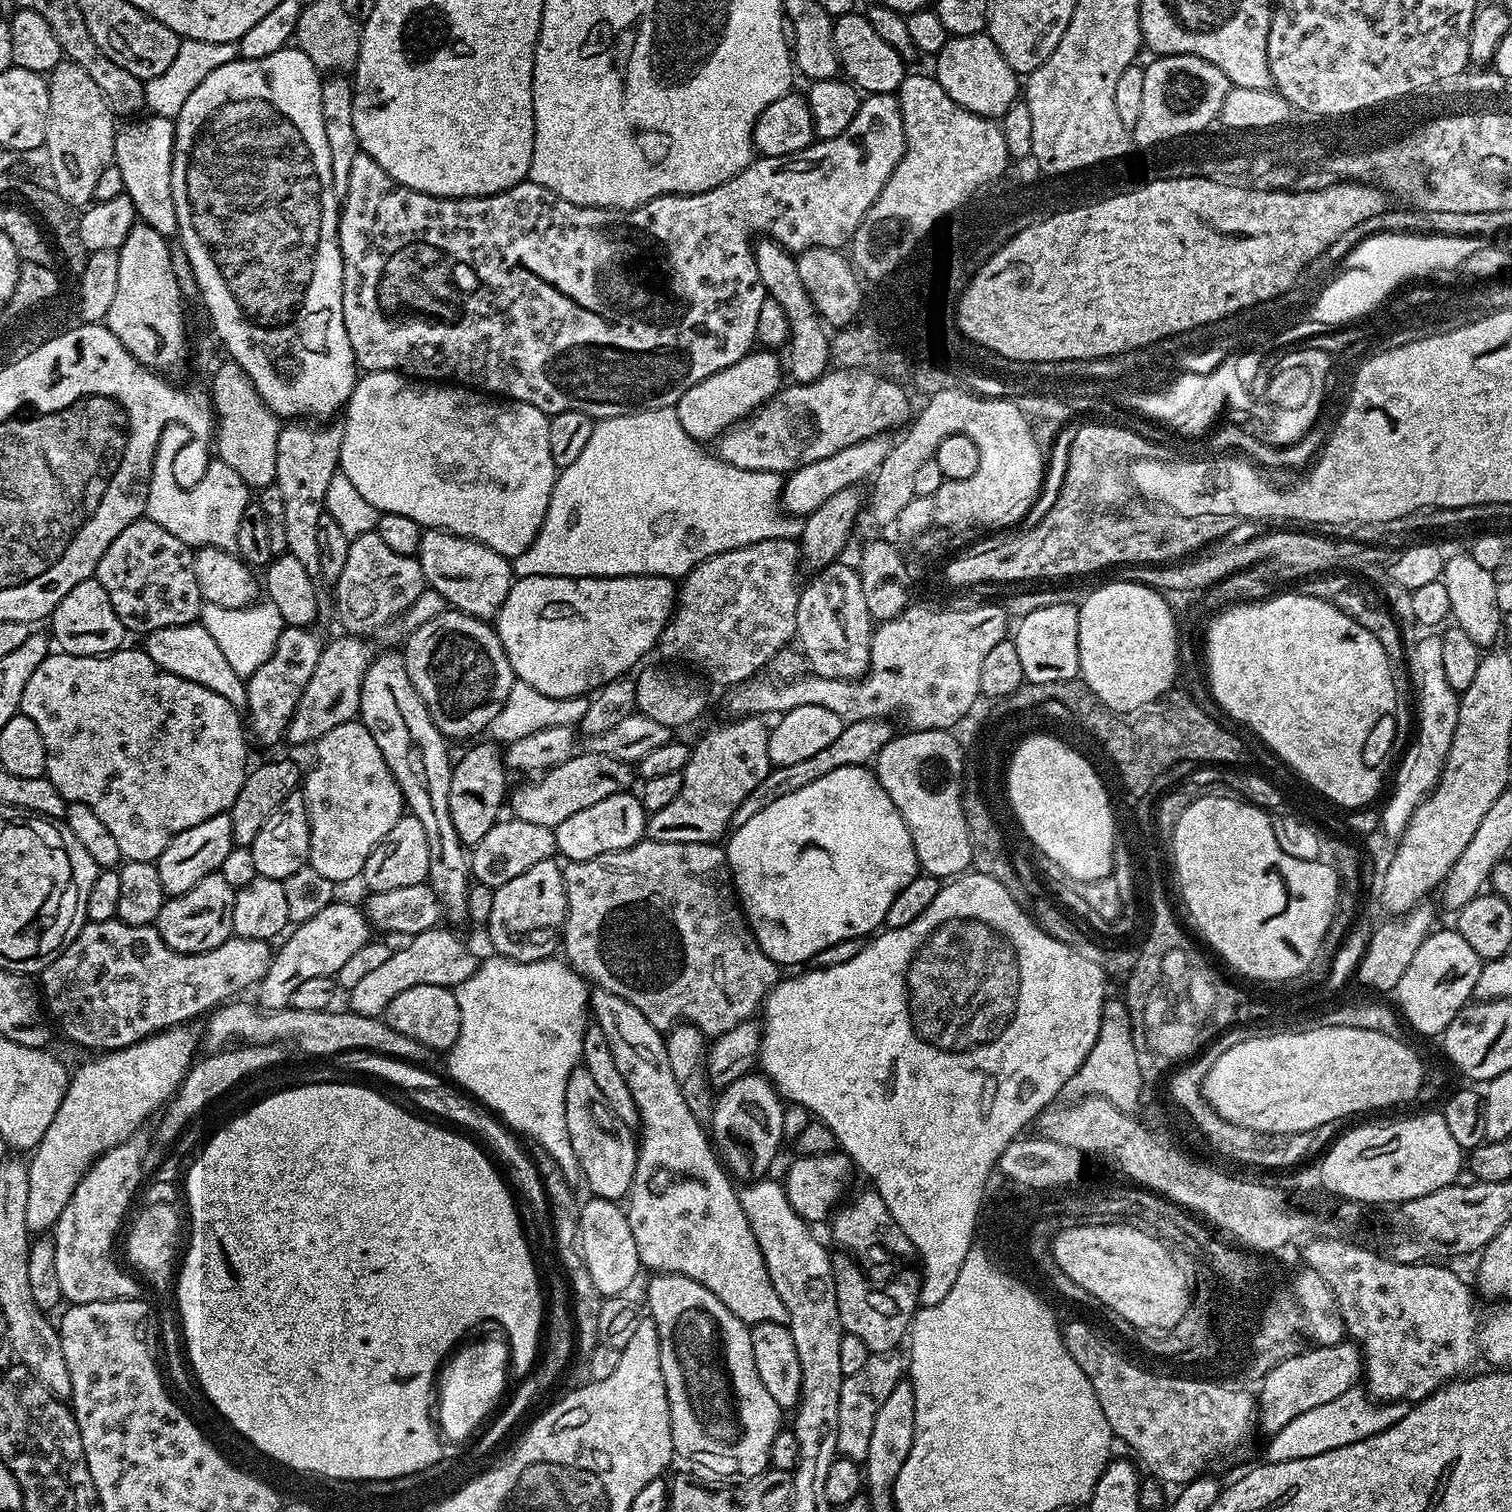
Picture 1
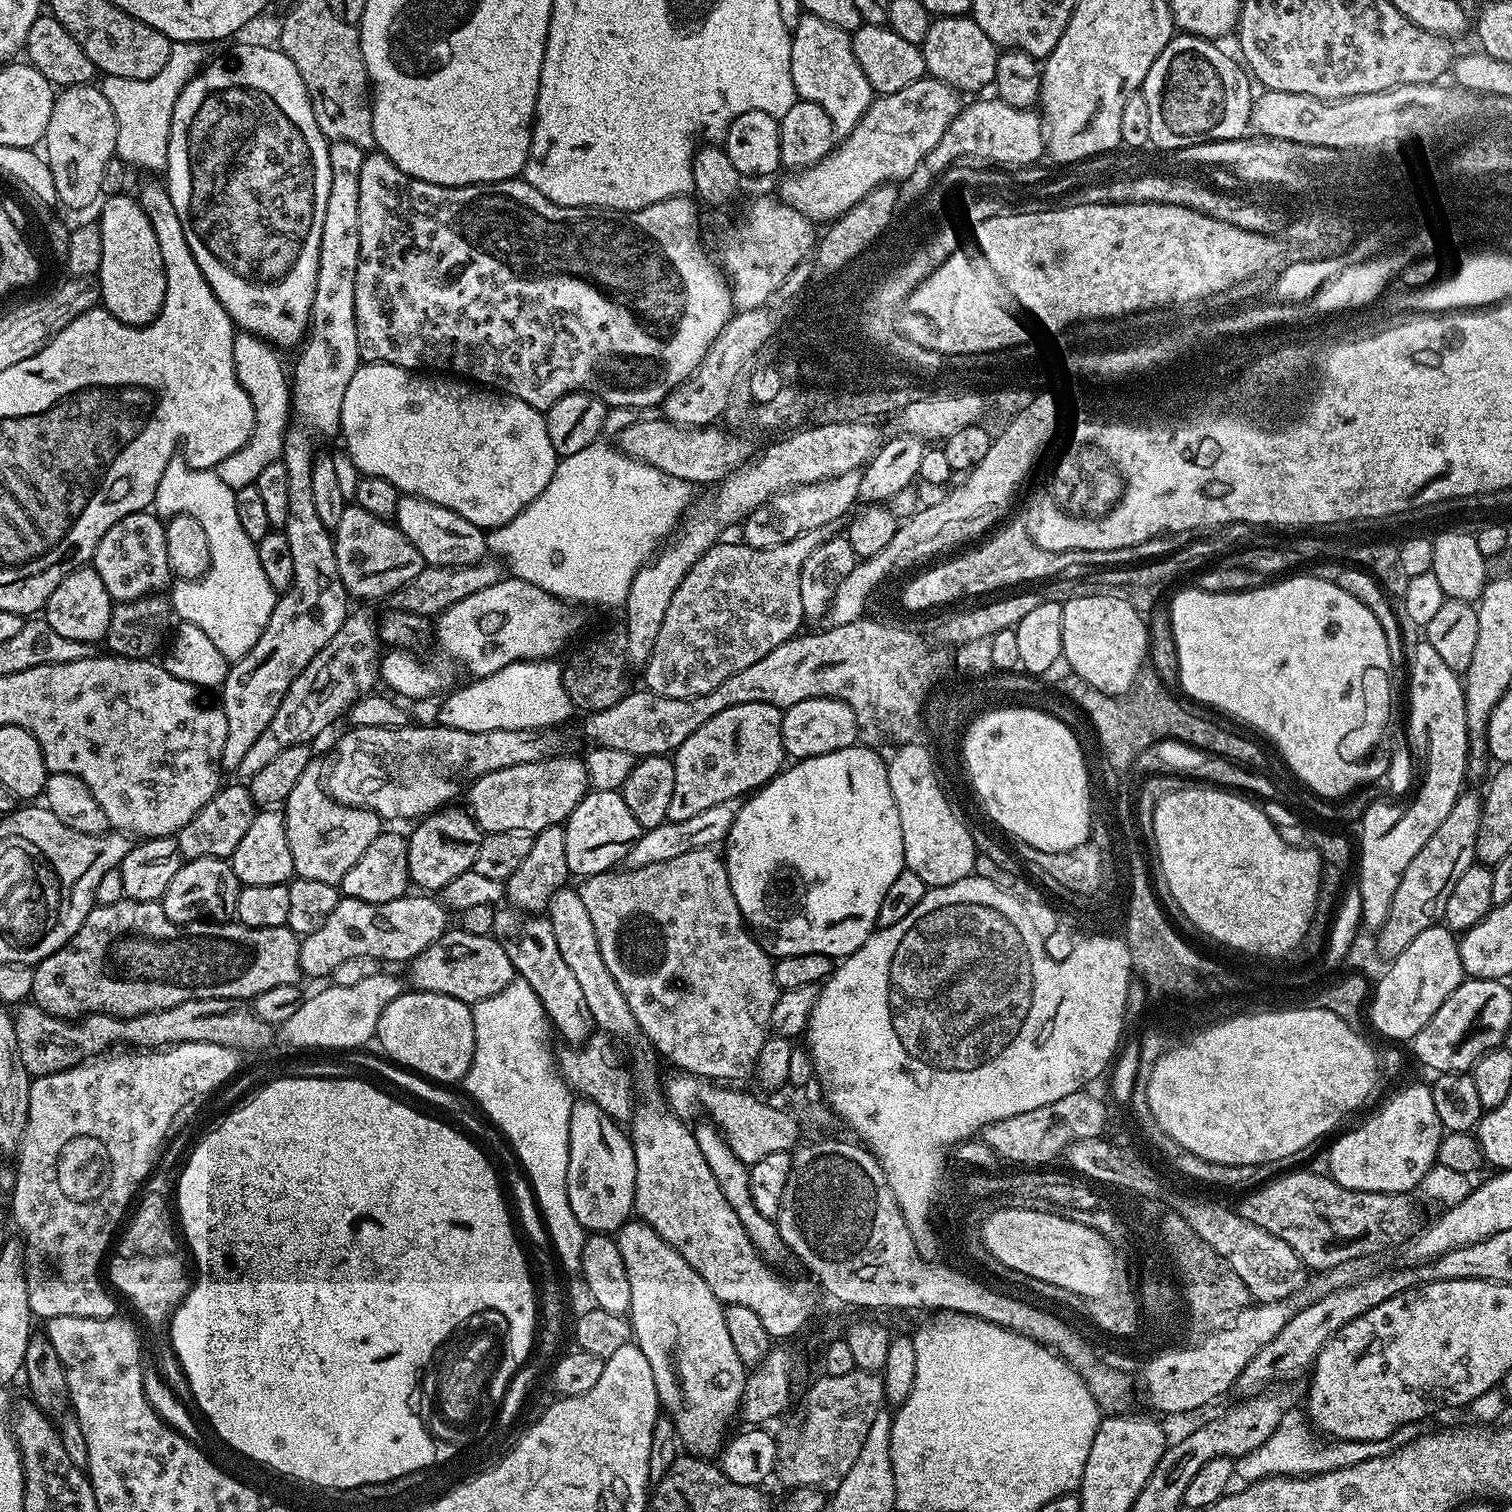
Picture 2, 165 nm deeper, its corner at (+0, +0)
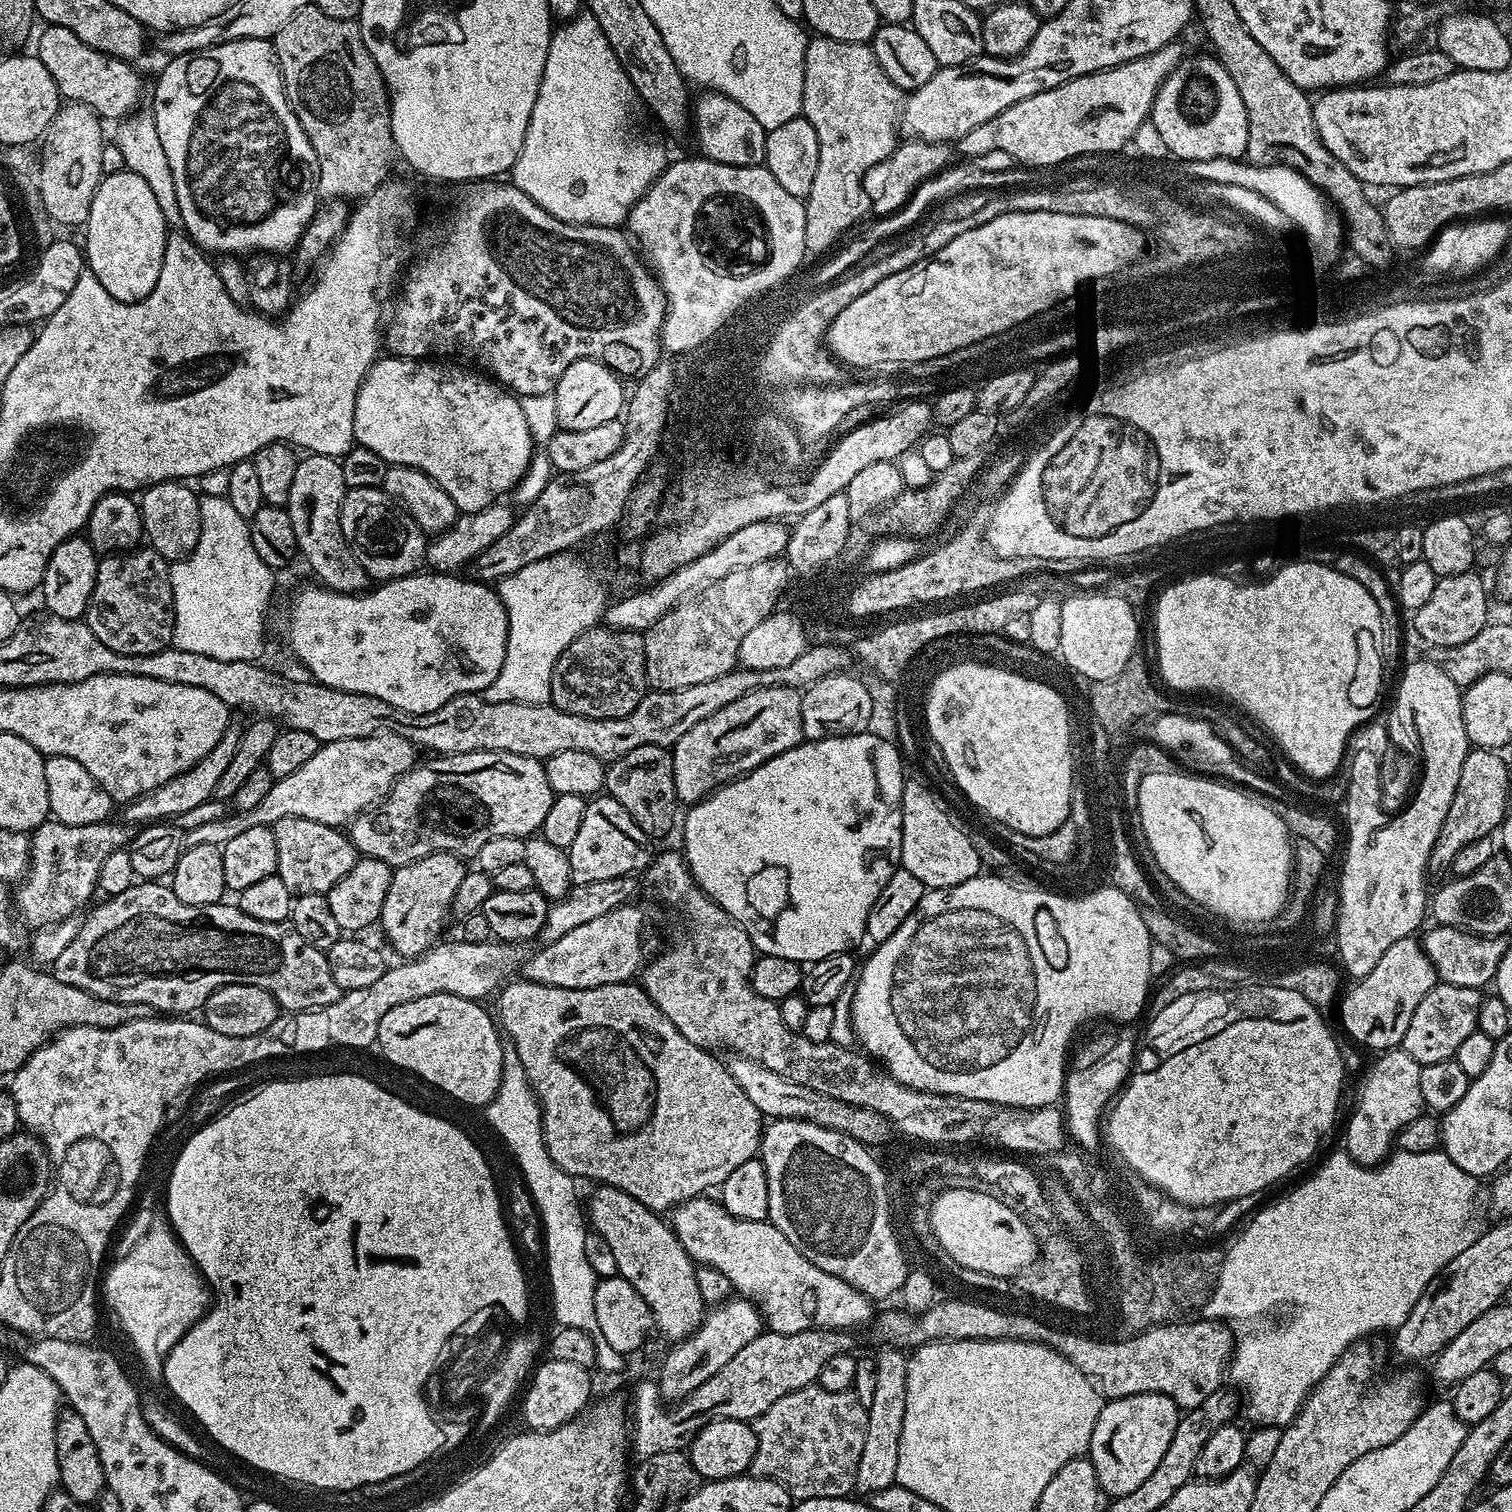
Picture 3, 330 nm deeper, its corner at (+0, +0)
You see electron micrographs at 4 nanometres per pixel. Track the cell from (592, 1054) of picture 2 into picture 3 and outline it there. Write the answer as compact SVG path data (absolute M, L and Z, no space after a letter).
M512 979L499 989L495 997L498 1024L503 1035L510 1041L511 1051L518 1054L522 1070L540 1101L544 1145L550 1158L563 1172L568 1172L574 1178L585 1176L588 1180L600 1180L596 1182L609 1188L621 1188L623 1192L630 1194L630 1198L642 1202L642 1206L657 1214L664 1214L678 1204L684 1204L695 1196L707 1193L707 1188L719 1189L724 1180L730 1178L730 1170L738 1170L742 1162L753 1159L759 1153L760 1138L766 1127L765 1117L731 1076L725 1061L721 1058L719 1060L716 1057L719 1055L713 1054L709 1049L694 1046L690 1038L682 1038L674 1022L670 1022L670 1018L666 1018L666 1014L658 1010L658 1006L645 994L639 983L625 982L594 986L586 990L566 990L562 986L546 986L533 980Z

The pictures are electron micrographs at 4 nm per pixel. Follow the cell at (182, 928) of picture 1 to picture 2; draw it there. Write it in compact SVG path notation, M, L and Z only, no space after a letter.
M198 858L184 860L178 874L166 886L162 901L166 918L175 924L194 924L197 922L228 922L236 915L236 903L241 890L240 879L234 874L227 859Z

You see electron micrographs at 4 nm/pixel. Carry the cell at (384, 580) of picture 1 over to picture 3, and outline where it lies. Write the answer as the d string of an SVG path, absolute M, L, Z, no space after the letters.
M383 487L348 488L340 511L342 534L362 562L362 570L376 582L397 580L421 571L426 560L426 533Z

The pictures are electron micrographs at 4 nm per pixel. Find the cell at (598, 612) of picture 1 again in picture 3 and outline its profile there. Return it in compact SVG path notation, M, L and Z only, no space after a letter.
M421 570L397 580L377 583L362 592L331 592L323 586L304 588L293 598L292 605L288 608L288 644L292 647L293 654L308 667L307 675L315 683L347 692L377 696L382 698L382 702L390 702L390 706L398 706L398 710L410 710L410 714L430 714L430 710L438 710L438 706L450 702L450 698L455 696L483 693L484 688L490 686L490 682L494 682L502 670L508 637L508 615L504 603L495 587L475 578L467 579L463 580L460 574Z

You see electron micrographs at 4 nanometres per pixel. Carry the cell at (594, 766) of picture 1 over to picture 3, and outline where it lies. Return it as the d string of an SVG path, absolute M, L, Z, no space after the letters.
M454 752L440 754L417 763L405 776L396 777L396 784L379 804L363 811L351 821L350 839L360 856L378 858L393 869L426 858L430 854L449 852L461 858L472 858L485 842L499 836L531 837L539 833L550 810L554 793L546 779L543 760L509 752Z

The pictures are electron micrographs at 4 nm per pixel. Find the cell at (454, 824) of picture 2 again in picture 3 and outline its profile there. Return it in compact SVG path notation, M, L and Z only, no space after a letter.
M439 852L403 864L393 871L390 891L386 894L386 902L382 902L378 928L384 931L384 936L392 943L393 950L400 955L397 957L421 956L441 939L440 931L444 928L444 919L449 919L458 886L462 886L466 871L464 864L465 861L459 856Z

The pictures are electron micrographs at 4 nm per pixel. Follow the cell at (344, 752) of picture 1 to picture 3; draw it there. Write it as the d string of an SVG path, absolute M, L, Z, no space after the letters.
M291 816L290 818L282 818L276 824L271 825L271 829L274 834L274 842L278 842L276 875L282 878L282 882L286 882L286 886L297 897L310 894L326 894L343 876L350 874L350 870L358 859L357 850L351 839L345 833L343 836L343 831L340 828L331 828L328 824L314 822L310 818Z

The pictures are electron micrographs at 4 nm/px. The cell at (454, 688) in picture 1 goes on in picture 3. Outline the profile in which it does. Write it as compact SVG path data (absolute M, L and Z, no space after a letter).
M308 454L301 459L294 482L290 485L290 498L286 509L297 538L299 555L312 567L323 587L331 592L362 592L369 587L370 577L362 570L362 562L354 558L354 550L342 534L340 511L346 485L342 478L342 466L335 456Z

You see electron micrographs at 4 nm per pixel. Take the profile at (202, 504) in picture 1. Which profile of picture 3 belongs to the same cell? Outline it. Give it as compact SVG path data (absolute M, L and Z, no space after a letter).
M200 496L200 537L198 538L198 546L191 556L177 560L171 565L171 577L174 610L176 611L173 632L175 647L182 650L191 650L193 654L207 654L209 658L222 658L222 662L242 662L243 660L256 662L261 659L259 656L264 652L264 615L267 614L268 603L272 600L274 571L265 562L262 562L257 551L254 550L249 521L244 520L242 514L238 514L238 510L234 510L234 506L230 506L227 496Z

